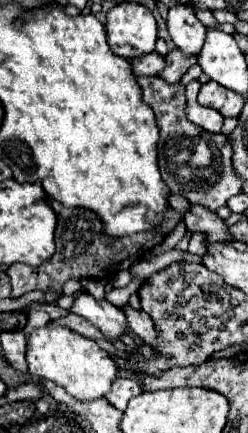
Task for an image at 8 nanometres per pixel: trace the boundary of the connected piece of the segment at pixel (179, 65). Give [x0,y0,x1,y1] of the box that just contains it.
[159,50,197,84]

